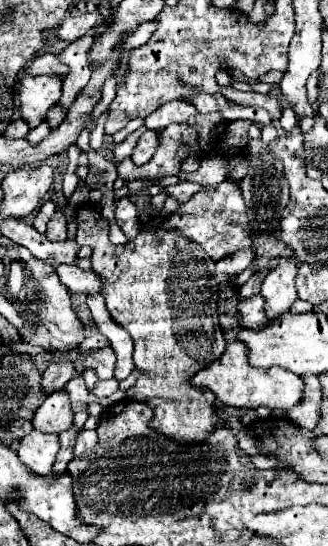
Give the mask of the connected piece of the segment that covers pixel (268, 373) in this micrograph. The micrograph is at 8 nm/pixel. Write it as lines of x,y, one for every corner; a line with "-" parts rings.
233,341
231,345
227,345
221,359
213,361
209,367
195,373
191,383
195,387
211,389
223,405
243,407
243,409
247,407
257,409
263,405
263,407
269,407
271,411
281,411
281,413
297,407
303,401
303,389
305,389
303,379
291,371
253,367
249,363
249,347
241,341

